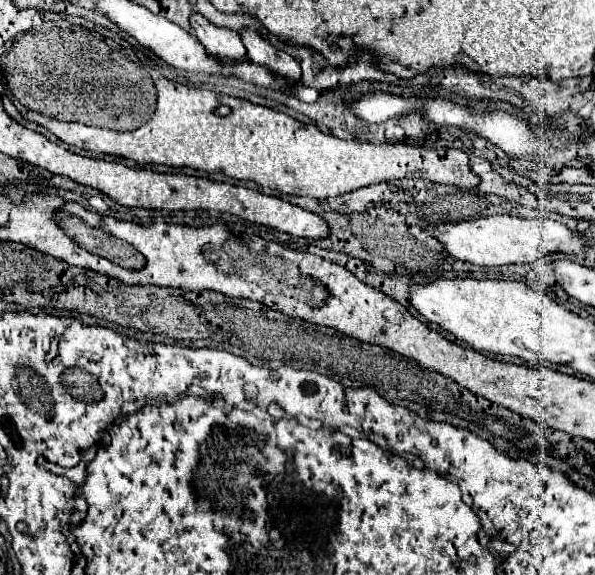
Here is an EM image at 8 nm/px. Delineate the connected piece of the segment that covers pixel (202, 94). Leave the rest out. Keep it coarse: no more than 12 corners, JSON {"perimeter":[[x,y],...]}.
{"perimeter":[[153,77],[131,133],[41,117],[59,141],[329,199],[427,179],[473,189],[459,149],[339,139]]}

